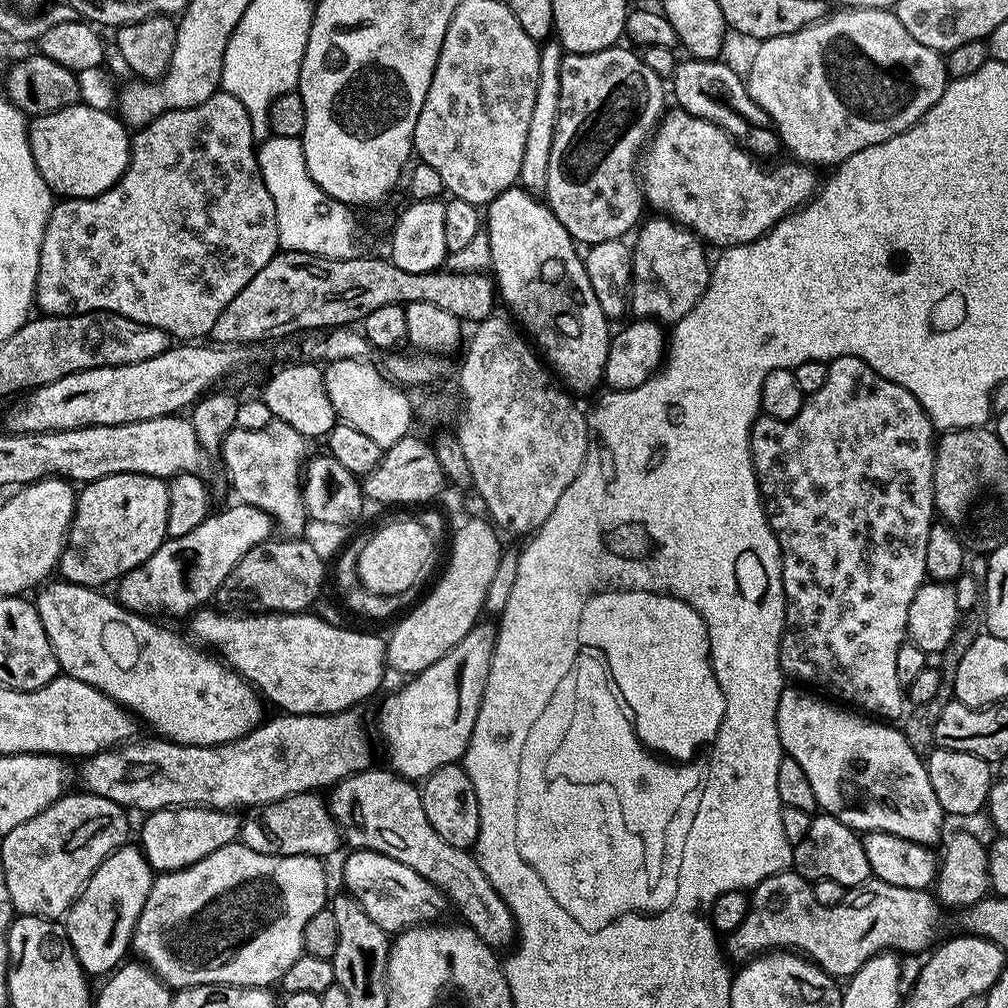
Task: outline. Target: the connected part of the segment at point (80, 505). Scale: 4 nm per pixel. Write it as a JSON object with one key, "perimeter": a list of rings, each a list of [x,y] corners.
{"perimeter":[[[110,474],[85,483],[76,497],[68,540],[60,554],[59,575],[71,584],[97,590],[111,580],[119,581],[130,570],[142,566],[169,539],[166,530],[169,514],[168,486],[159,476]]]}

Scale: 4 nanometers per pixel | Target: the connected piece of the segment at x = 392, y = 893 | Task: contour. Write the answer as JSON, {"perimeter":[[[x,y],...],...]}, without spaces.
{"perimeter":[[[358,848],[347,853],[344,860],[344,884],[347,895],[352,896],[370,914],[373,922],[378,922],[382,930],[389,934],[399,934],[406,928],[418,924],[431,924],[439,921],[444,911],[449,911],[448,900],[422,874],[414,874],[410,866],[386,858],[386,854]]]}

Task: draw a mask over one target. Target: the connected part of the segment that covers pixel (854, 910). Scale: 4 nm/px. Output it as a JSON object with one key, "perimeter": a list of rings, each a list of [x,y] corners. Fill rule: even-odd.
{"perimeter":[[[789,870],[774,874],[751,889],[748,913],[742,926],[727,933],[726,952],[733,961],[736,959],[740,960],[739,962],[747,962],[773,950],[795,950],[799,955],[811,960],[813,965],[824,971],[827,976],[847,978],[853,976],[870,958],[885,950],[895,950],[900,954],[920,951],[923,953],[933,943],[932,935],[936,932],[940,912],[942,913],[941,905],[931,891],[890,886],[890,882],[882,882],[875,878],[868,879],[856,888],[847,889],[838,906],[827,908],[822,906],[822,902],[818,902],[818,898],[814,898],[812,884]]]}

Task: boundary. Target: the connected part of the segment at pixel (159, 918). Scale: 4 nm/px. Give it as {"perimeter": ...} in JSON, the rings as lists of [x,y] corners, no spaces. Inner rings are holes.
{"perimeter":[[[237,842],[222,846],[222,850],[214,850],[214,854],[206,854],[189,868],[161,872],[153,879],[146,906],[142,906],[142,914],[134,926],[131,951],[137,952],[140,955],[137,957],[173,990],[193,988],[199,984],[233,984],[239,988],[268,988],[279,985],[282,974],[286,974],[292,963],[298,962],[298,958],[305,955],[304,931],[310,918],[314,918],[314,914],[318,914],[318,910],[322,910],[329,903],[330,891],[328,892],[328,876],[324,873],[324,864],[325,861],[319,856],[258,854],[258,850],[250,850],[242,842]]]}

